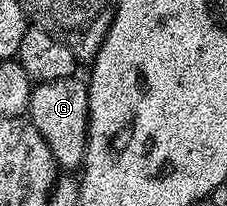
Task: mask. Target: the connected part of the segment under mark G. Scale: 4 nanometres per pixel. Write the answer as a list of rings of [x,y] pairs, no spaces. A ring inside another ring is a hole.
[[[84,78],[36,84],[31,93],[27,118],[47,143],[58,168],[73,173],[84,164],[89,136],[89,89]]]

